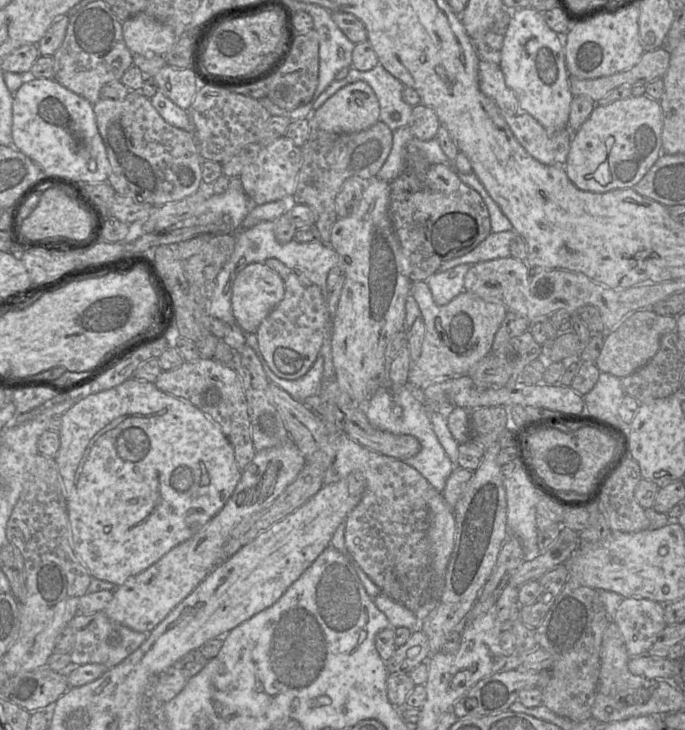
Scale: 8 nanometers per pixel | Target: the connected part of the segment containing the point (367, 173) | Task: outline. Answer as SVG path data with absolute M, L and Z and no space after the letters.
M382 121L357 133L329 133L311 122L309 138L301 147L302 166L293 199L295 203L308 205L317 214L315 226L324 245L331 245L331 229L338 219L336 197L344 181L358 177L366 184L367 180L377 177L392 144L393 131Z

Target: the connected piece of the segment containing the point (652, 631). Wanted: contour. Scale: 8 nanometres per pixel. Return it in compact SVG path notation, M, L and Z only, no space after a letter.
M624 598L616 610L613 621L624 638L630 658L647 654L658 634L667 626L664 605L645 598Z

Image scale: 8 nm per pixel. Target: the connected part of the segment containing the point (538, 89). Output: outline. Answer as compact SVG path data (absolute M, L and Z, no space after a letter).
M531 7L511 11L499 66L506 85L514 92L523 110L548 130L568 127L573 95L564 48L557 33L545 23L542 13Z

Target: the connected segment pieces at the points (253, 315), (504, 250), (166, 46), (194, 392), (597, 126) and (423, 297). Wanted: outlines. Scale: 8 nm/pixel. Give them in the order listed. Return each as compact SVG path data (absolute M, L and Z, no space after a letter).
M251 263L242 269L233 284L231 299L236 324L243 332L256 333L262 321L282 301L285 284L280 275L264 263Z
M514 230L491 232L488 237L471 252L454 258L460 264L474 265L479 262L511 256L510 243L517 234Z
M137 14L124 21L122 31L124 42L133 55L164 56L178 38L171 27L146 14Z
M200 359L196 362L186 362L170 371L162 371L155 381L155 386L161 391L179 399L186 400L202 411L214 423L218 424L223 434L234 448L235 460L241 471L253 460L256 450L254 449L251 435L251 421L249 406L242 388L240 377L231 365L225 365L214 359Z
M647 95L630 96L625 99L616 100L608 105L595 105L590 116L576 131L572 132L572 139L570 142L570 149L565 162L565 171L570 181L579 189L583 191L591 191L596 193L604 193L614 189L625 189L634 187L650 170L654 163L658 160L662 153L662 109L659 101L654 100Z
M426 281L412 282L410 294L417 301L426 325L421 355L408 374L406 386L412 389L422 390L440 379L467 375L491 351L495 335L508 312L503 304L488 302L466 290L447 305L439 306Z

